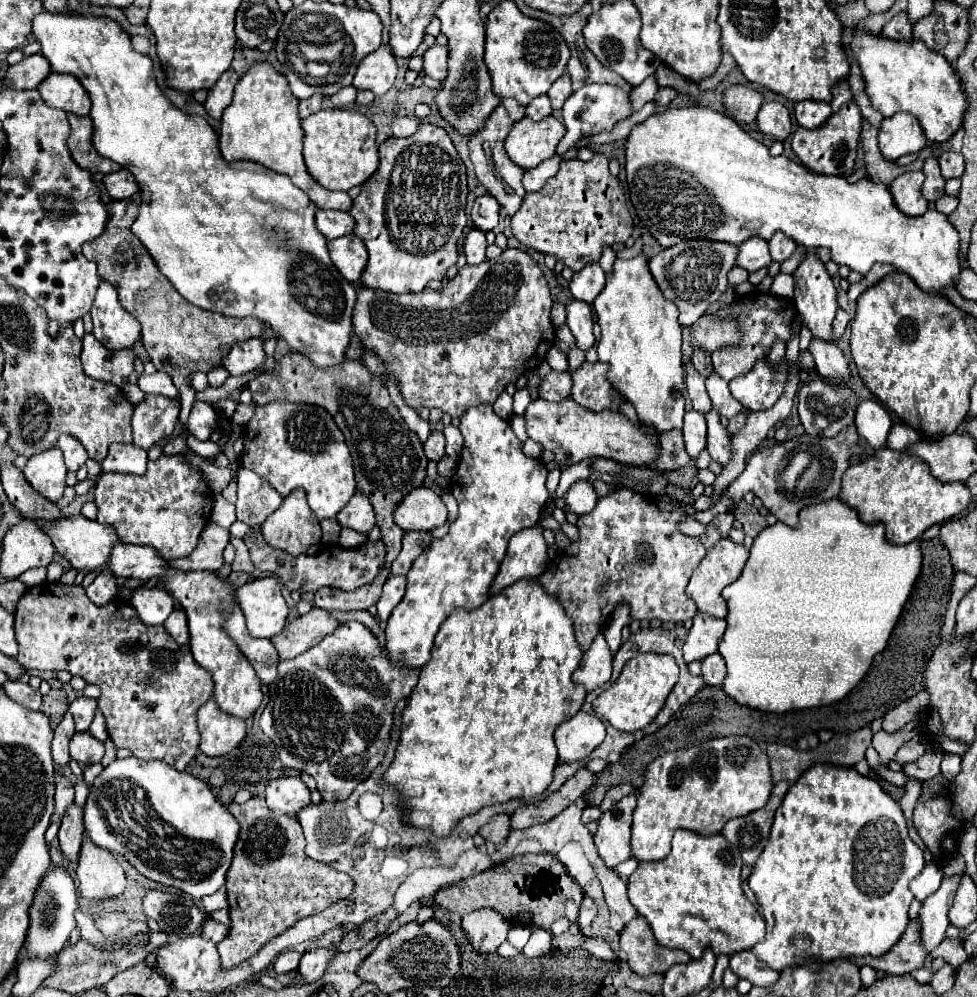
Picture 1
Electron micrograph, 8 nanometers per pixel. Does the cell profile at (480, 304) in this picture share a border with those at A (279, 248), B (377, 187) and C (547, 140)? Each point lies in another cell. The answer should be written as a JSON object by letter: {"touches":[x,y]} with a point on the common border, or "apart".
{"A":{"touches":[352,312]},"B":{"touches":[390,292]},"C":"apart"}

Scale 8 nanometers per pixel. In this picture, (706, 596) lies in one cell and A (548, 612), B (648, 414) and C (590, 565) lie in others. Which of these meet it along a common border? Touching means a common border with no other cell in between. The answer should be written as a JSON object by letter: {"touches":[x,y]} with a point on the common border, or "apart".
{"A":"apart","B":"apart","C":{"touches":[689,580]}}

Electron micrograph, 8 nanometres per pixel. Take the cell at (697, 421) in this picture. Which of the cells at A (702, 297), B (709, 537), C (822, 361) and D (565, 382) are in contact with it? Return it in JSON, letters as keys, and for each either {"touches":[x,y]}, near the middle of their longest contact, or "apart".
{"A":"apart","B":"apart","C":"apart","D":"apart"}

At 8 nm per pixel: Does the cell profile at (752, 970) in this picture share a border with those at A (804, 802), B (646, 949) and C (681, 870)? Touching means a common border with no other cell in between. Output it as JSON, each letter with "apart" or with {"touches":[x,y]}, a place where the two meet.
{"A":{"touches":[763,962]},"B":"apart","C":{"touches":[740,951]}}

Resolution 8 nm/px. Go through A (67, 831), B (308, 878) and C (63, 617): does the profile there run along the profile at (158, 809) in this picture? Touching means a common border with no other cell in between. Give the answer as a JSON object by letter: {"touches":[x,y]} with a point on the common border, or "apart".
{"A":{"touches":[83,821]},"B":{"touches":[234,843]},"C":{"touches":[160,760]}}

